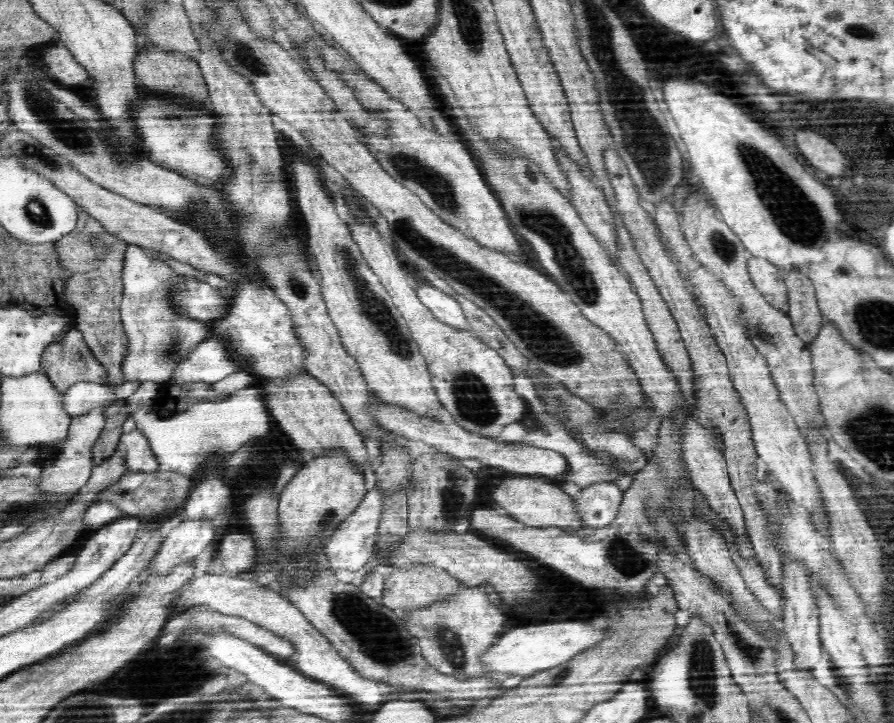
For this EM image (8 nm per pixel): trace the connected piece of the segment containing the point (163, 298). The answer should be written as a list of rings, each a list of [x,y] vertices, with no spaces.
[[[129,245],[124,251],[121,272],[123,302],[120,304],[120,316],[130,343],[127,358],[122,364],[126,377],[123,383],[166,383],[173,368],[193,351],[197,344],[208,339],[207,323],[180,314],[171,302],[171,288],[181,281],[183,276],[175,273],[164,261],[151,255],[151,252],[140,245]]]

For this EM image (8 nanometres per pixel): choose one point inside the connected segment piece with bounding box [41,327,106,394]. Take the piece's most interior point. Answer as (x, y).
(66, 363)

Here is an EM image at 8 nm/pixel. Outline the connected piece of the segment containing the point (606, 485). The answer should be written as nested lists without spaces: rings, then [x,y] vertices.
[[[597,482],[581,488],[578,498],[573,499],[576,512],[586,527],[606,527],[616,518],[625,485],[614,482]]]

